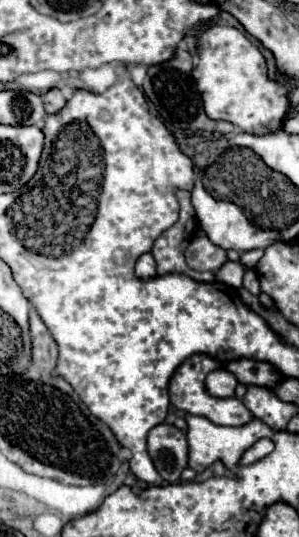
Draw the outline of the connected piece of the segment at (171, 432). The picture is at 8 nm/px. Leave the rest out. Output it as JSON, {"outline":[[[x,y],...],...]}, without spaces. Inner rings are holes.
{"outline":[[[159,424],[149,432],[147,446],[149,456],[161,478],[169,484],[179,482],[181,472],[187,468],[189,456],[185,434],[171,424]]]}

